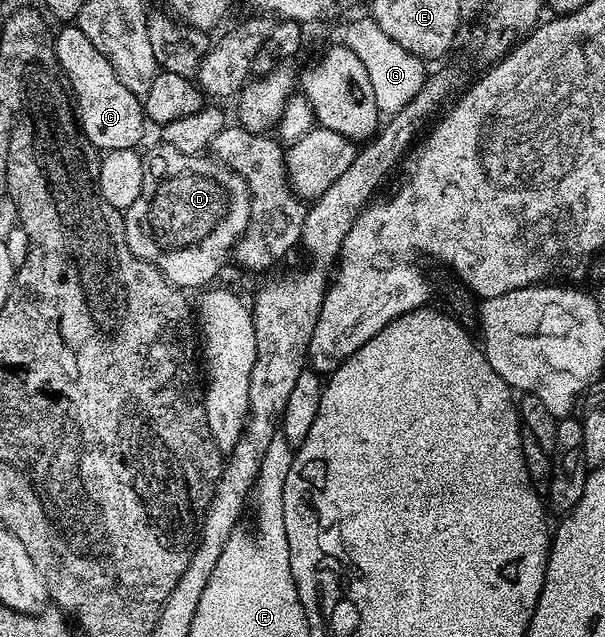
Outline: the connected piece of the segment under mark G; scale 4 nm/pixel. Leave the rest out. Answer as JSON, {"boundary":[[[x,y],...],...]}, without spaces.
{"boundary":[[[372,17],[357,18],[345,26],[343,44],[367,68],[367,77],[371,80],[371,92],[375,92],[375,104],[382,115],[392,116],[412,100],[419,88],[423,88],[427,77],[426,63],[407,52],[395,40],[391,40],[375,24]]]}

